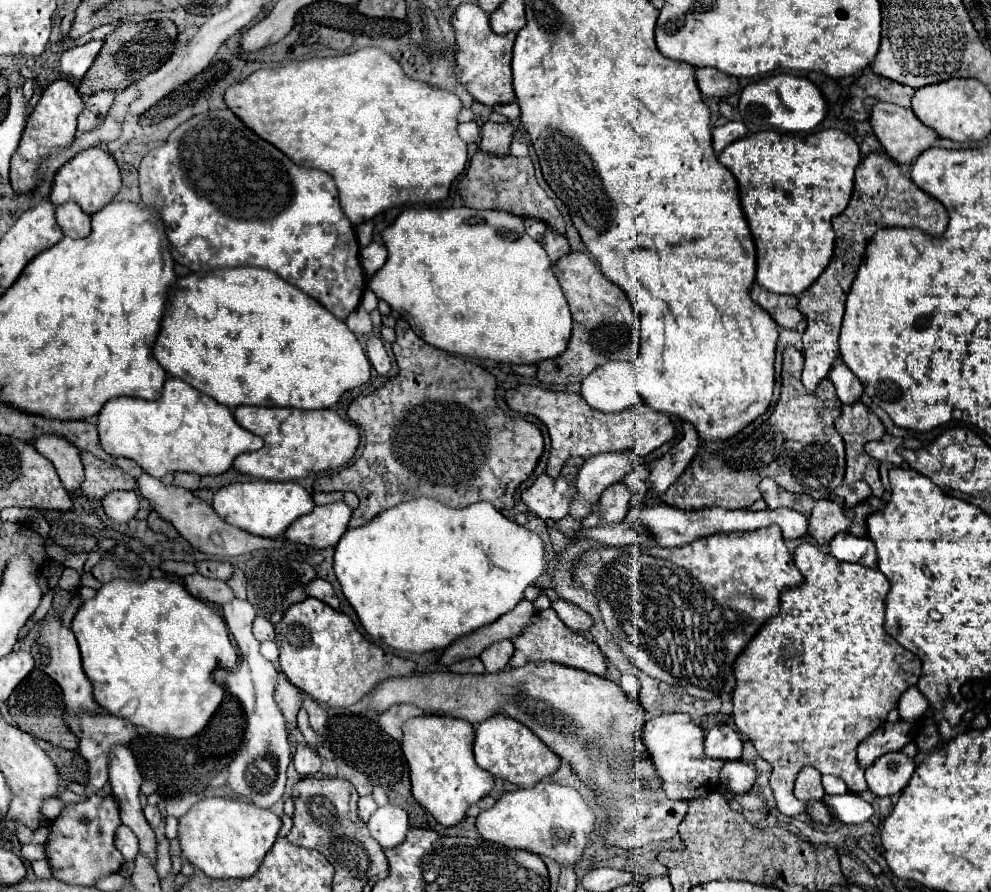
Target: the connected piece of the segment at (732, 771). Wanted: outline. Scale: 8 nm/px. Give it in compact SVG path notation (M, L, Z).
M729 762L721 768L721 790L733 796L743 796L755 784L755 768L745 762Z

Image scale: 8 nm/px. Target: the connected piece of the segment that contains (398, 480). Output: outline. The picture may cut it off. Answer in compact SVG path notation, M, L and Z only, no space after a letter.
M399 320L397 326L395 326L395 332L397 332L397 340L393 344L393 354L395 354L395 360L399 364L399 372L395 378L387 380L387 384L379 390L375 390L373 394L369 396L363 396L363 398L355 398L347 410L347 416L353 424L361 426L363 432L365 432L365 448L363 448L363 454L359 456L359 460L355 460L351 466L339 470L339 472L333 472L329 476L319 476L315 480L315 492L335 492L335 490L341 490L341 492L347 492L347 490L353 490L357 496L359 496L359 508L353 510L353 518L349 522L349 528L359 528L363 524L367 524L369 520L373 520L375 516L379 516L383 510L387 508L393 508L405 500L411 500L411 498L419 498L419 496L427 496L427 498L435 498L439 500L441 504L445 506L451 506L451 508L463 508L463 506L469 506L473 502L491 502L497 510L505 510L505 508L513 508L513 494L517 490L517 486L521 482L525 482L531 472L535 470L541 454L543 454L543 436L541 436L541 430L527 422L527 420L521 420L521 418L511 418L507 416L503 410L499 410L497 402L495 402L495 378L481 366L473 364L473 362L467 362L459 356L453 356L453 354L447 354L443 350L437 350L429 344L425 344L413 330L411 326L407 324L407 320Z

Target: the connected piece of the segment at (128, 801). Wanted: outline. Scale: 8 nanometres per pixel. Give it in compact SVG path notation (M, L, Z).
M123 744L113 746L109 752L109 784L113 788L113 796L119 804L121 824L129 826L137 834L139 846L141 846L139 852L153 858L157 842L155 842L155 834L153 834L151 826L147 824L143 810L141 810L141 802L139 802L141 782L143 782L143 778L139 774L133 752Z

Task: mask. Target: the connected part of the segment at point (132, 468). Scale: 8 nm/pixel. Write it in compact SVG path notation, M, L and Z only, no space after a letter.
M115 458L113 464L117 464L123 472L127 472L127 474L133 476L133 478L139 478L139 476L143 474L143 468L137 466L137 462L133 462L133 460L129 460L129 458Z

